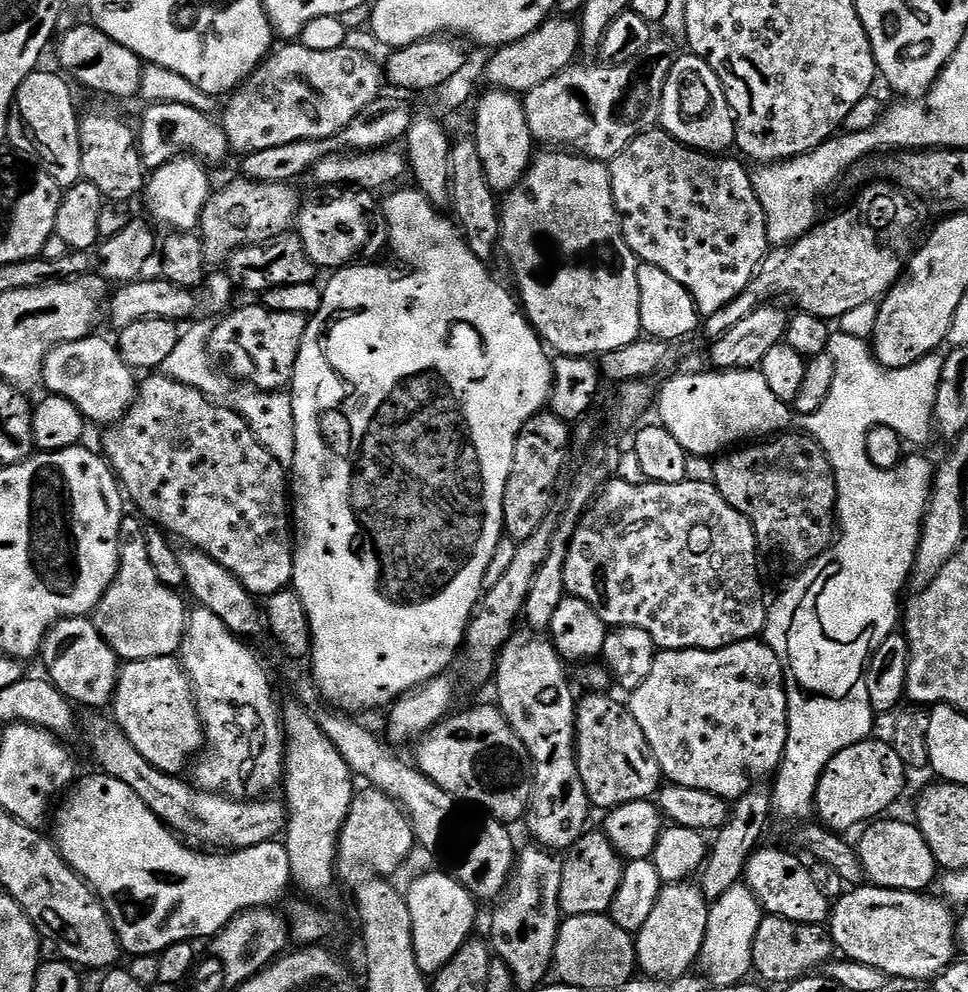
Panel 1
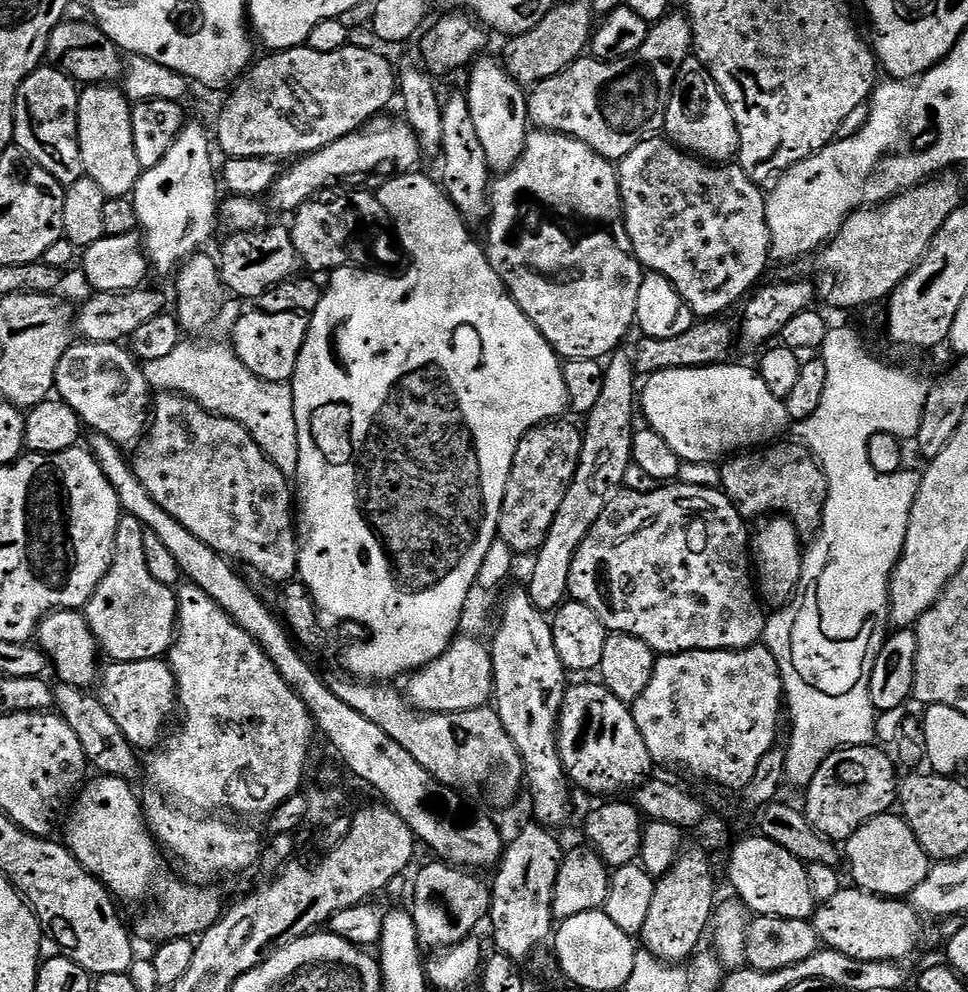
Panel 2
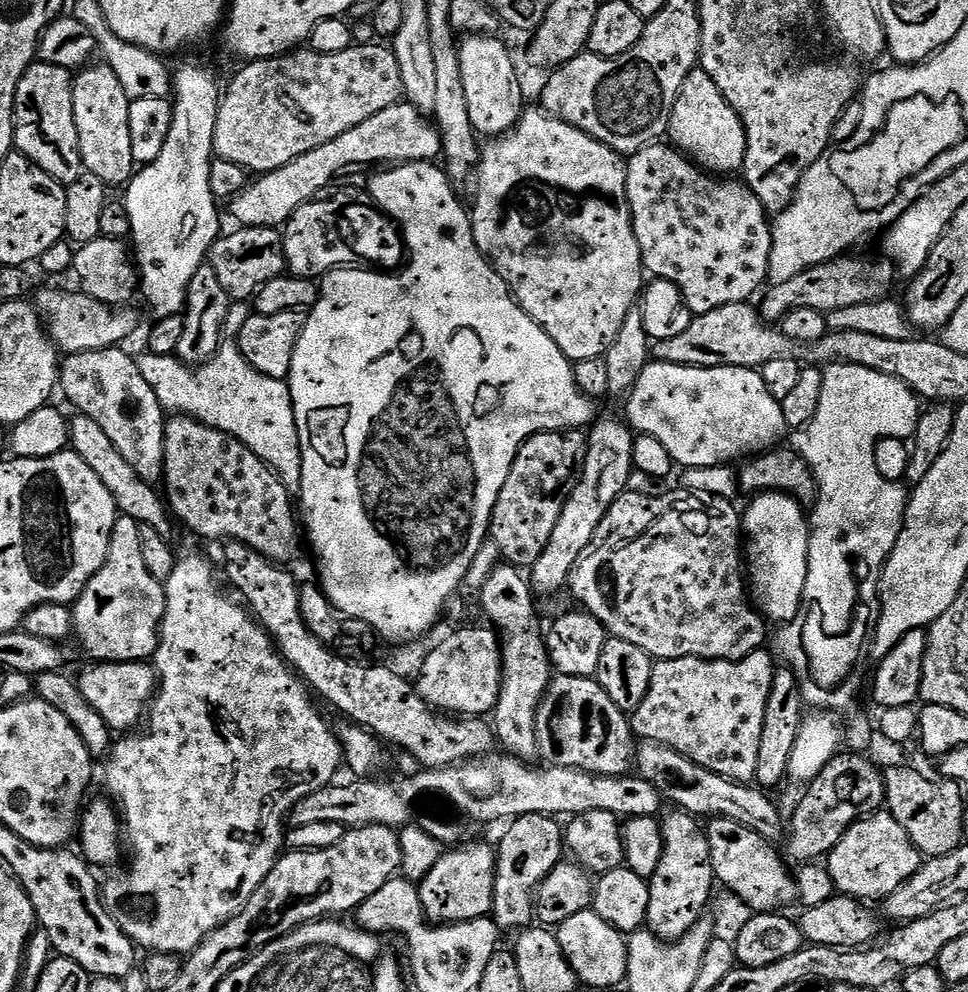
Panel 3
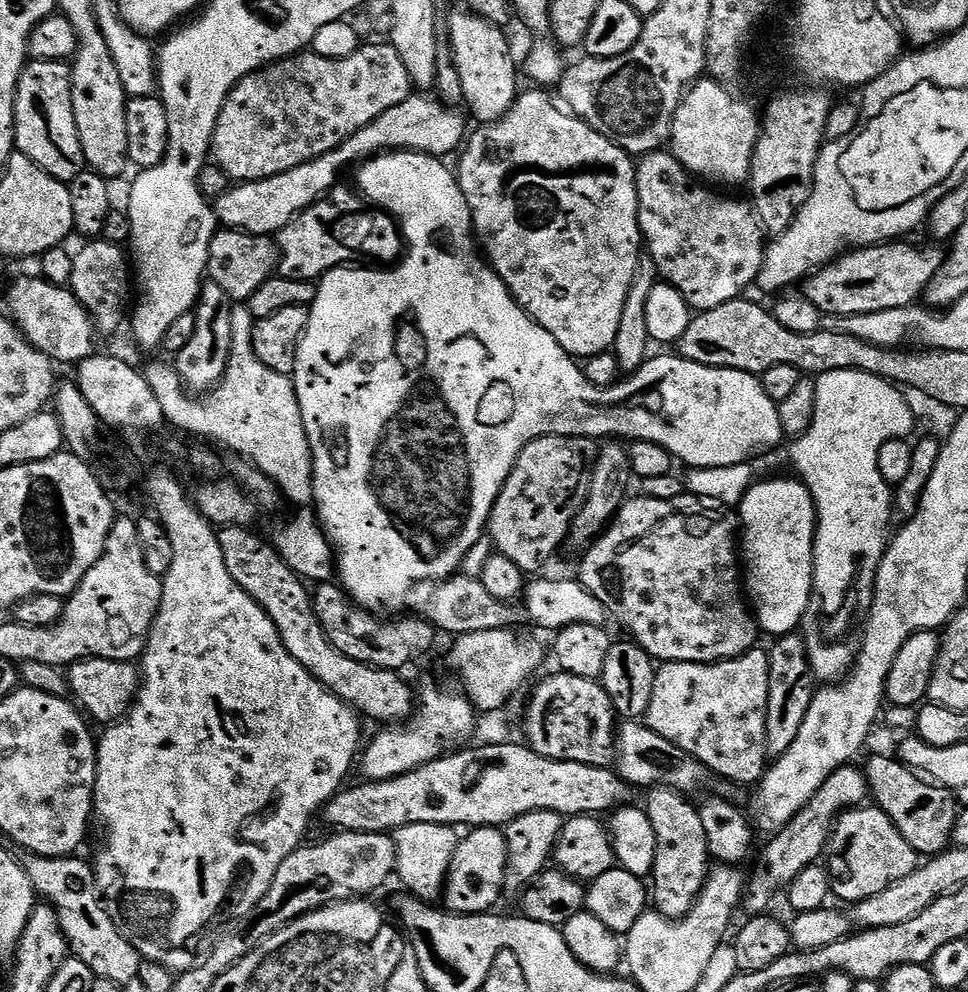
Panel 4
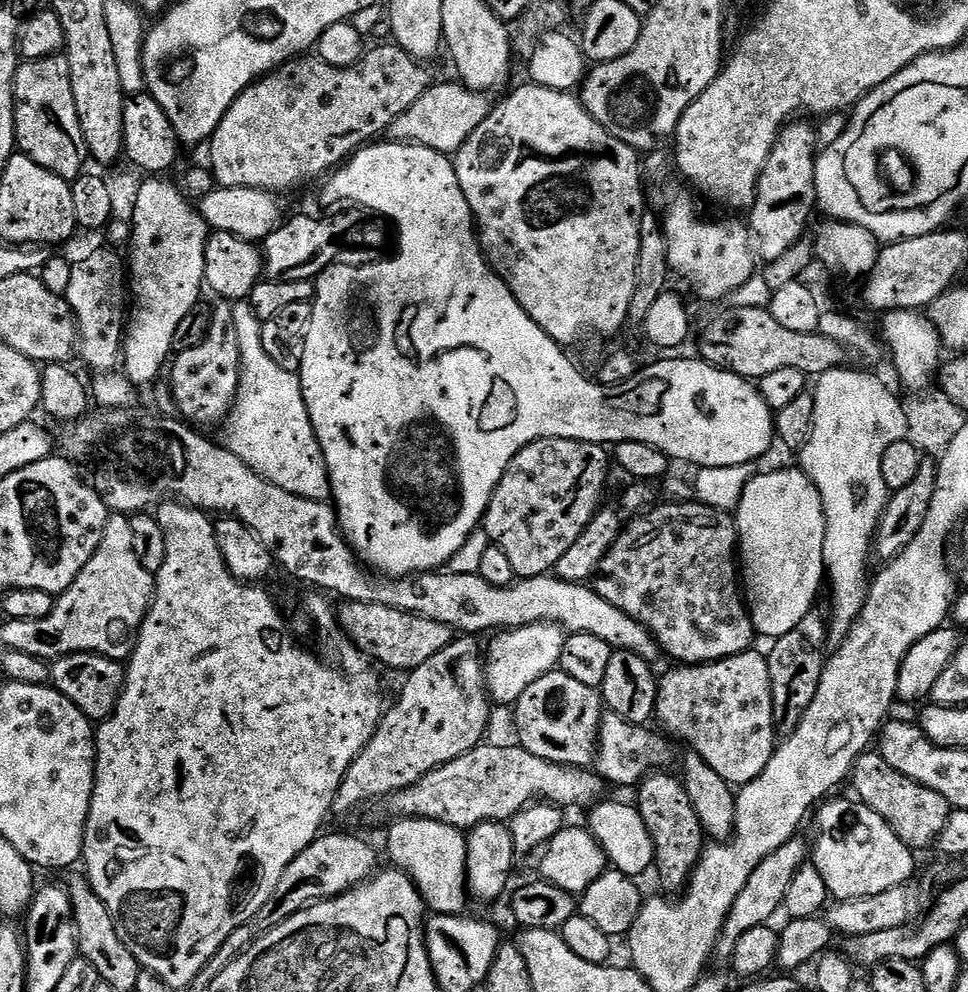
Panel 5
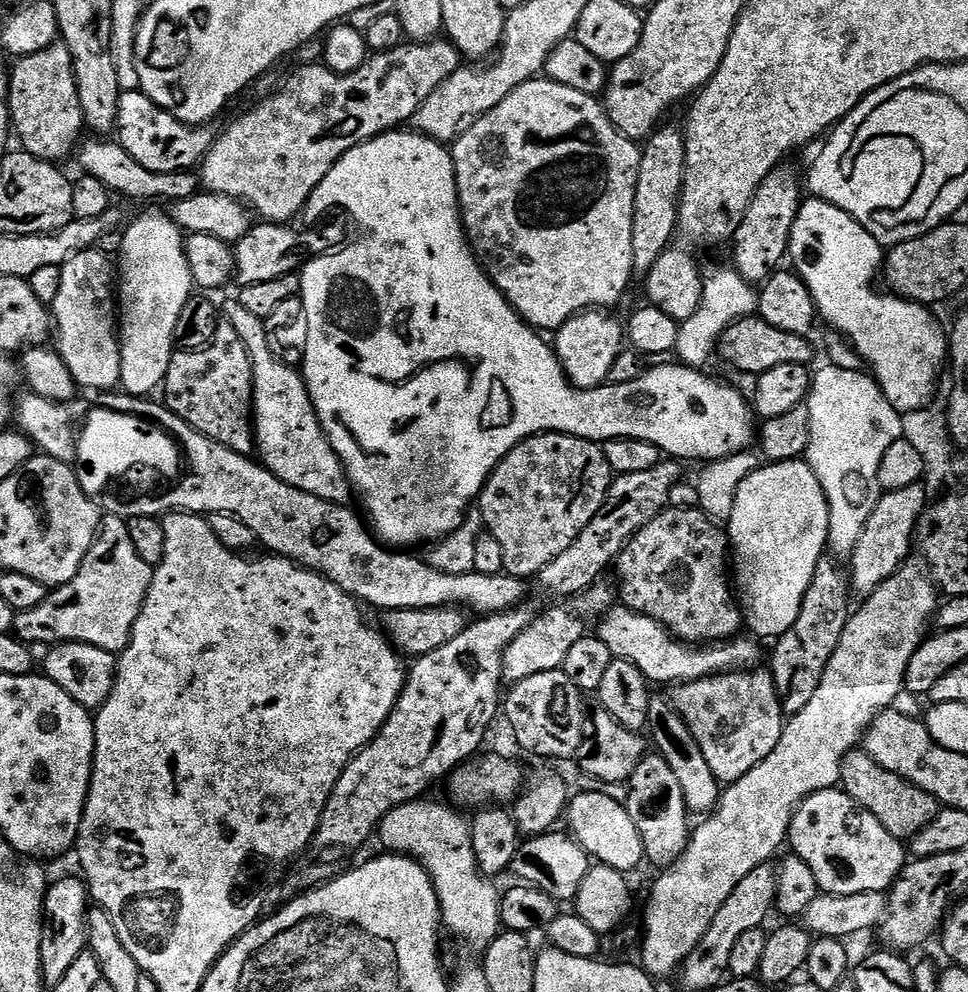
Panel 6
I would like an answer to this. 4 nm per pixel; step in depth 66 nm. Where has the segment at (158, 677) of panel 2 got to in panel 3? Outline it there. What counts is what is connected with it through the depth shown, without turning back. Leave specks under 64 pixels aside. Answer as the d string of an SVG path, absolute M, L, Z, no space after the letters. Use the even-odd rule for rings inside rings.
M138 660L92 662L89 665L89 668L78 676L82 698L86 698L86 702L90 702L94 710L98 710L98 714L102 714L102 722L106 722L106 726L111 728L113 733L124 734L135 729L145 719L156 694L158 677L155 667L151 663Z

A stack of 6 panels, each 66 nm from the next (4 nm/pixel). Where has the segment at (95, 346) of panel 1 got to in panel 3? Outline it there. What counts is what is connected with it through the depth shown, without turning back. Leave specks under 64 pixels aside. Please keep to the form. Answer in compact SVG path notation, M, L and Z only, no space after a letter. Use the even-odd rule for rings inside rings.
M123 347L107 348L106 350L90 350L89 352L73 352L63 357L60 366L59 391L76 407L79 415L90 418L106 430L106 438L114 442L114 450L126 458L138 475L153 486L159 485L164 479L164 425L166 413L164 407L154 398L154 390L142 378L135 359L124 353Z

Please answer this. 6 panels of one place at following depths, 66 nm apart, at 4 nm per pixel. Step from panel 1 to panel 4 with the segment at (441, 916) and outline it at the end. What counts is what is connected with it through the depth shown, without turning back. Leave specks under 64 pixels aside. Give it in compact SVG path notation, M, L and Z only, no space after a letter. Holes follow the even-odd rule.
M473 828L467 833L469 836L457 843L454 858L450 862L448 879L444 881L442 904L449 912L457 912L459 916L473 916L479 912L492 912L499 902L500 895L505 895L504 879L508 869L508 851L506 838L500 828Z

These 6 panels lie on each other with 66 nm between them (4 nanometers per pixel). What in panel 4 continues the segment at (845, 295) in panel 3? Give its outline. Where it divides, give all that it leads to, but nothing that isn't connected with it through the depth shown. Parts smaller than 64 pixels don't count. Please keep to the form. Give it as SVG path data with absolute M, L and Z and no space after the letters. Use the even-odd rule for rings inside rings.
M885 242L860 246L815 269L803 281L802 295L824 316L878 314L878 310L913 307L923 297L928 283L938 274L946 255L943 247L915 248L908 242Z

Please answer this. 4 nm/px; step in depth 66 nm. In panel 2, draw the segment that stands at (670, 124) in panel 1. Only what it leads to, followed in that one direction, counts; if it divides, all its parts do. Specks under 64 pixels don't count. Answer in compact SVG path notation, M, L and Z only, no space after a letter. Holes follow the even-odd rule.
M689 58L682 62L674 78L670 102L666 106L663 131L677 148L708 162L728 162L740 151L734 114L702 62Z

